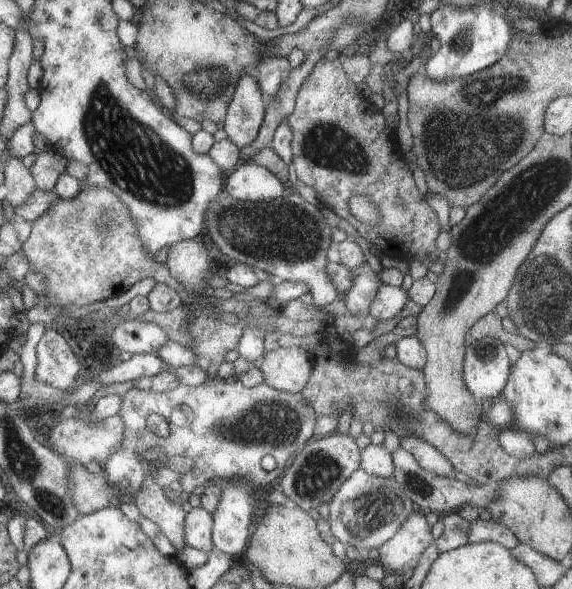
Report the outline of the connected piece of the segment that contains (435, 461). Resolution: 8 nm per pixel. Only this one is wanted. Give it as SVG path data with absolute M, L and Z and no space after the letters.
M407 435L400 438L400 447L410 452L423 468L438 475L454 476L454 466L451 462L425 439L415 435Z

